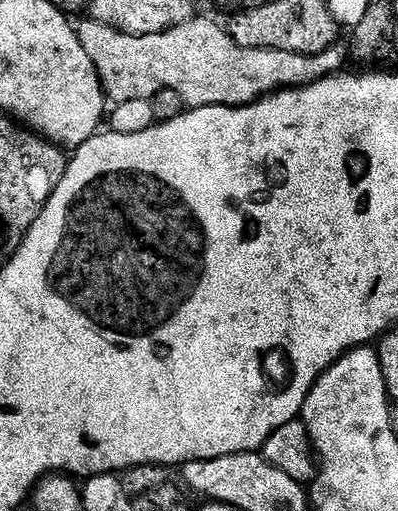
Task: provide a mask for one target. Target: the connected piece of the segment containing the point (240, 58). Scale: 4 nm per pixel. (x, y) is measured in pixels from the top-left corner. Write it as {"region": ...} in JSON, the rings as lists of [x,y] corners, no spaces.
{"region":[[[86,17],[86,20],[82,24],[79,22],[76,30],[80,45],[84,45],[84,53],[88,53],[88,57],[92,57],[92,65],[96,69],[99,77],[102,78],[102,89],[106,93],[107,100],[114,105],[123,103],[124,101],[153,100],[155,98],[154,95],[160,94],[161,91],[175,91],[186,102],[185,106],[190,109],[195,107],[247,107],[249,103],[258,102],[264,95],[273,95],[276,91],[285,91],[291,87],[306,87],[308,84],[320,81],[329,75],[339,74],[347,66],[346,55],[348,59],[348,51],[342,45],[335,45],[327,49],[324,53],[316,53],[315,55],[297,55],[296,53],[284,53],[276,49],[244,49],[240,45],[236,45],[236,41],[232,41],[229,30],[223,24],[221,27],[220,24],[213,23],[210,19],[202,18],[195,17],[195,19],[188,21],[184,25],[176,25],[172,29],[161,31],[155,35],[126,35],[123,31],[117,31],[108,25],[96,22],[92,17]]]}

